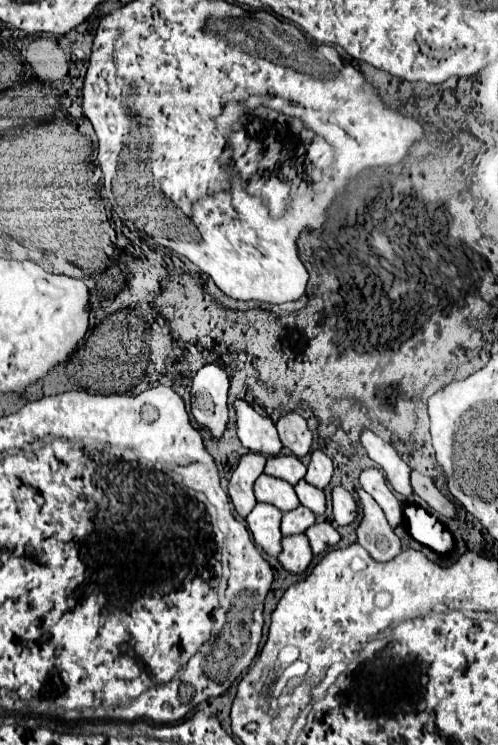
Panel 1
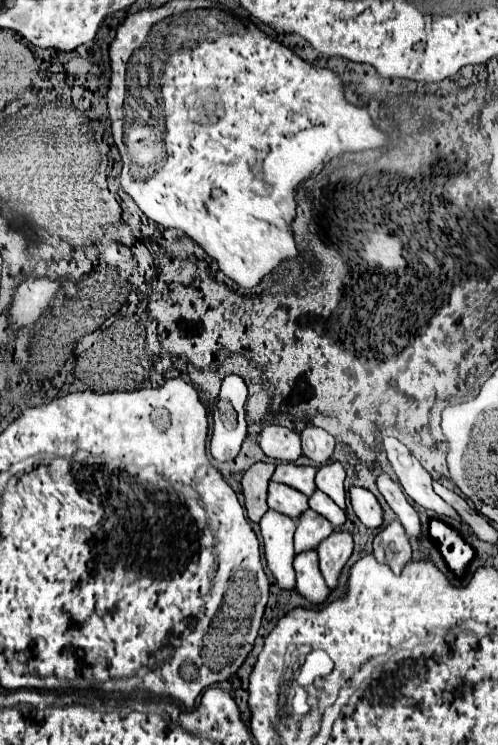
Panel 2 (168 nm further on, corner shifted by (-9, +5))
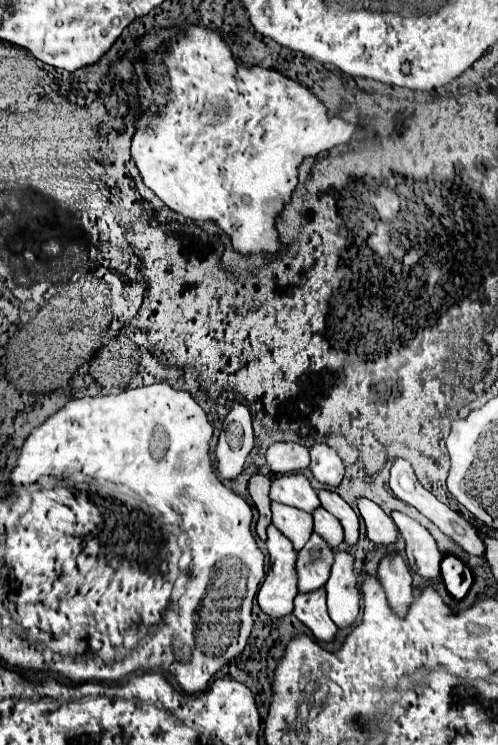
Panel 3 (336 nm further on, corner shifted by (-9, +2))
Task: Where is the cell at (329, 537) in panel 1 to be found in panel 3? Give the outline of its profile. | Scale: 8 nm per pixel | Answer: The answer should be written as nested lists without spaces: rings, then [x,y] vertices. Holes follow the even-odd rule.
[[[336,552],[330,578],[326,582],[328,614],[340,628],[348,628],[350,624],[354,624],[360,610],[360,590],[352,564],[354,556],[350,552]]]

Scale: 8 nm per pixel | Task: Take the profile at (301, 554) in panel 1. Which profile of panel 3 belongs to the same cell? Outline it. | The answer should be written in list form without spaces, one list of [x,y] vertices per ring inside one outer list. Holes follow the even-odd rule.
[[[314,590],[312,594],[298,594],[294,600],[294,616],[314,634],[316,640],[330,642],[336,634],[336,624],[328,616],[326,590]]]

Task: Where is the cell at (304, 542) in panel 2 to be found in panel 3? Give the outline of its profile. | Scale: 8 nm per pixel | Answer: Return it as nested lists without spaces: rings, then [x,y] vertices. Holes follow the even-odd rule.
[[[312,534],[308,544],[298,550],[296,556],[296,576],[298,576],[298,590],[312,592],[322,588],[330,576],[330,566],[334,560],[332,548],[320,538],[320,534]]]

